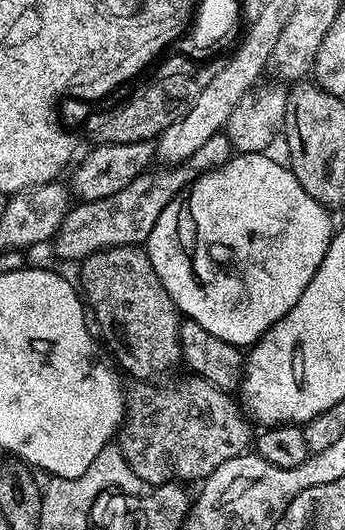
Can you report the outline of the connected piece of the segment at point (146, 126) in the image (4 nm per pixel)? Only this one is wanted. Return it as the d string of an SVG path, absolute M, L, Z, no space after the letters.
M164 57L162 59L164 62L160 61L150 71L151 78L145 79L124 102L119 102L116 106L109 107L108 110L99 110L96 114L88 116L87 134L92 138L90 140L92 143L104 146L105 144L149 142L158 139L161 131L169 128L169 124L185 116L185 112L195 103L197 96L205 92L205 84L213 80L215 70L212 67L198 66L195 63L197 61L190 57L170 57Z

